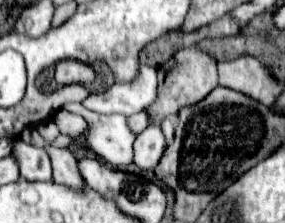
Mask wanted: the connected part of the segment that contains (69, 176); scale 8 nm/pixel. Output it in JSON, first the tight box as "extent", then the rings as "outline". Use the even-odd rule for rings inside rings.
{"extent":[46,146,84,186],"outline":[[[46,146],[46,152],[52,160],[54,182],[66,184],[66,186],[82,186],[84,184],[82,176],[78,174],[78,168],[76,168],[76,158],[68,148]]]}

